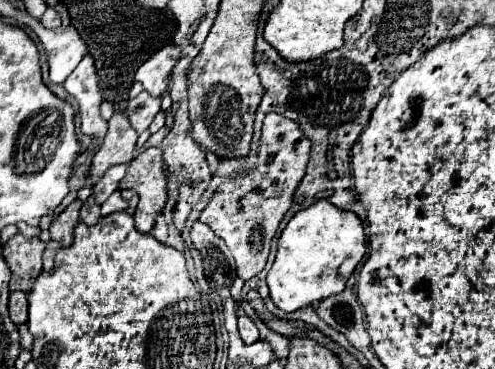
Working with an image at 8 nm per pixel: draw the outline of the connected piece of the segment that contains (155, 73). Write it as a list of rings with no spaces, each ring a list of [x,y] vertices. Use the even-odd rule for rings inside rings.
[[[165,45],[163,49],[155,51],[139,69],[135,71],[135,81],[143,85],[143,89],[155,97],[167,91],[167,77],[179,59],[181,49],[177,45]]]

